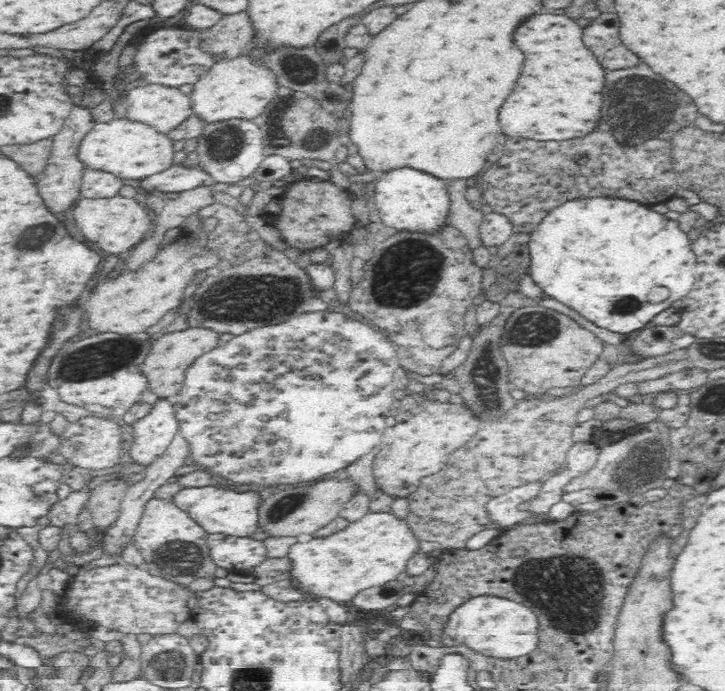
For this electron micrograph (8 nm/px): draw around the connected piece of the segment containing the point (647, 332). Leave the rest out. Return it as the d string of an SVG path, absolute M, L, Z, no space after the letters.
M650 322L630 340L630 352L631 356L654 358L662 355L664 350L669 353L672 348L687 348L695 340L684 334L678 326L663 327Z

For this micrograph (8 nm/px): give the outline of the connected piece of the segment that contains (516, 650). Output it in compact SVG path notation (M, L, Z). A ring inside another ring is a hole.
M478 596L462 603L451 614L449 624L444 628L444 634L464 644L464 648L472 648L474 653L482 653L492 658L506 658L514 660L528 656L537 650L540 644L539 630L541 621L532 610L524 608L518 602L494 598L492 596Z

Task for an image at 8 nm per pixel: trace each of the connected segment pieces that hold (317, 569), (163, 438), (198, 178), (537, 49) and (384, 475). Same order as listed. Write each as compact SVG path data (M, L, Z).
M369 512L332 536L296 544L289 553L294 563L291 578L298 580L304 590L340 603L352 600L360 590L400 580L407 562L422 554L422 550L420 540L402 518L390 512Z
M167 396L156 400L150 412L129 426L131 458L145 466L164 456L173 438L180 434L181 420Z
M200 164L197 166L172 165L160 174L141 180L140 190L158 192L161 196L167 192L184 192L201 186L212 187L217 180Z
M547 12L518 30L518 46L522 46L526 66L500 114L504 134L542 142L572 141L592 134L602 118L606 70L584 44L582 28L566 15Z
M420 398L420 404L410 412L406 422L386 430L380 450L374 458L374 477L378 488L394 498L405 498L416 491L419 481L442 470L448 456L462 448L482 428L480 416L462 404L442 404L436 400Z

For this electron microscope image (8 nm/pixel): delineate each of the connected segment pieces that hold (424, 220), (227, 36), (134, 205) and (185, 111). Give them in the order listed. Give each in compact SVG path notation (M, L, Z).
M394 166L388 172L377 172L373 201L384 224L398 230L432 230L442 225L450 199L446 180L410 166Z
M247 11L224 15L216 26L201 30L201 46L221 59L247 52L256 37L256 27Z
M116 195L110 198L78 198L71 214L74 214L76 226L80 228L84 238L98 244L100 250L110 252L111 255L124 255L148 237L152 226L148 210L145 205L138 204L134 197Z
M130 86L123 103L126 118L156 127L163 133L173 131L194 114L190 95L170 86Z

